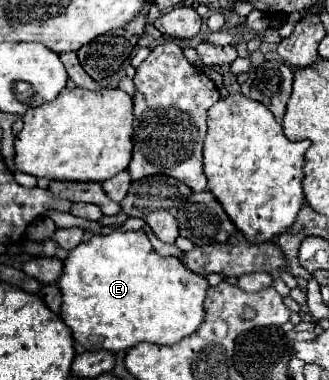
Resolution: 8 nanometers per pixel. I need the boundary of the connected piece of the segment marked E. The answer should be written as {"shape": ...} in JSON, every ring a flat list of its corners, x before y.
{"shape":[[143,230,137,232,111,232,107,236,91,236,77,248,69,250,63,260,63,272,57,280,61,292,61,318,71,328,75,342,87,352,123,352,139,342,171,346,181,338,193,334,203,322,203,300,209,288,205,276,187,272,173,256,159,256]]}

